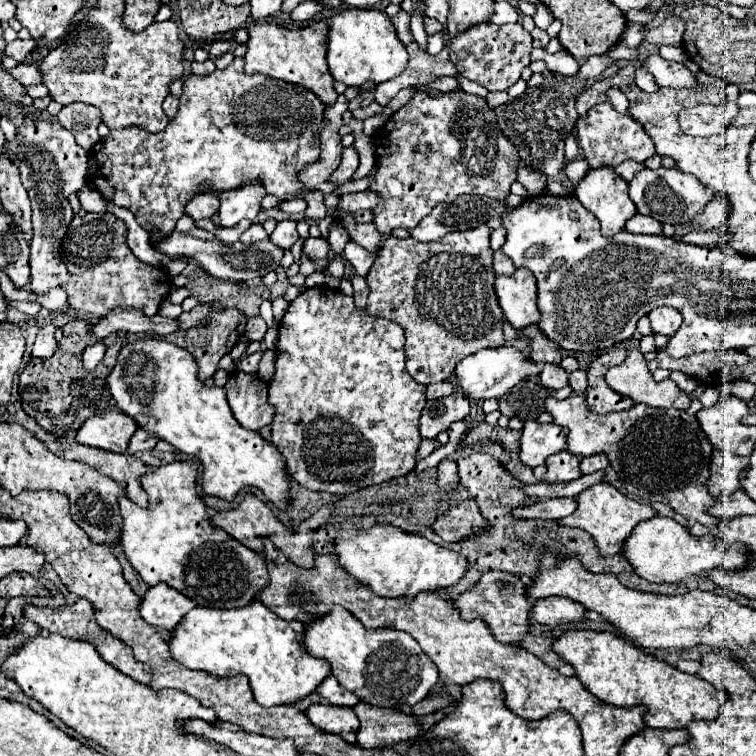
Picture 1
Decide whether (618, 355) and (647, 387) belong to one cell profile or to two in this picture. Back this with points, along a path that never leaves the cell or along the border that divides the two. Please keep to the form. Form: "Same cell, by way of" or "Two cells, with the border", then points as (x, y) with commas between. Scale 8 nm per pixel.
Two cells, with the border (630, 358), (622, 364), (609, 368), (605, 380), (615, 392), (628, 396), (636, 403)

